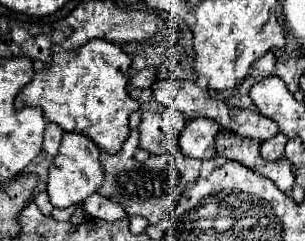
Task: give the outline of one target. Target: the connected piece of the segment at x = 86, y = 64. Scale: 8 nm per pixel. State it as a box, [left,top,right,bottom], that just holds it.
[19,40,139,154]

